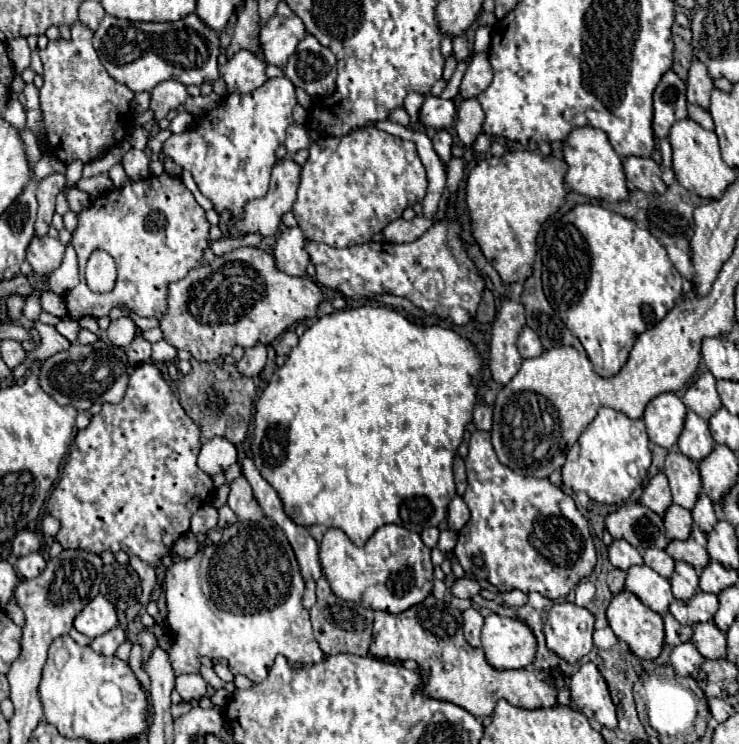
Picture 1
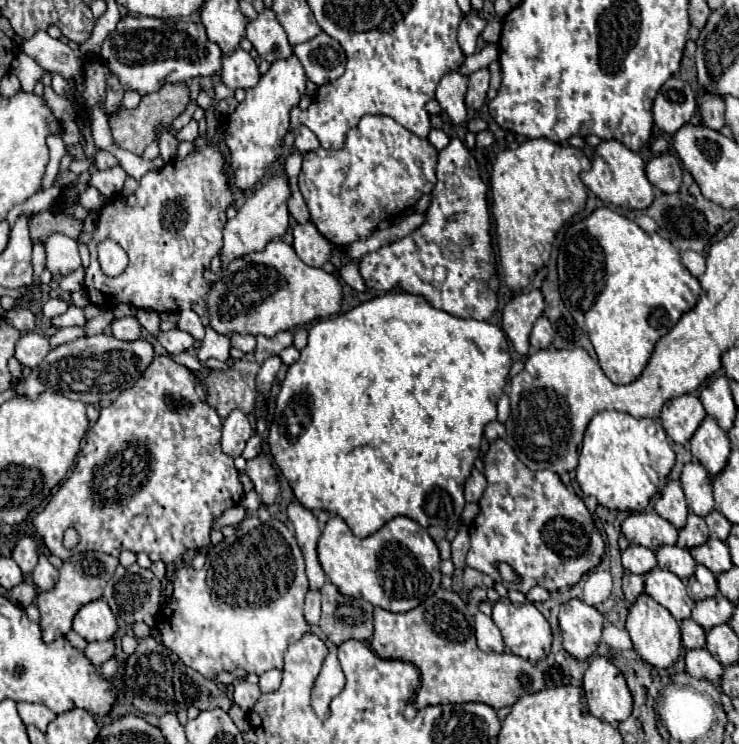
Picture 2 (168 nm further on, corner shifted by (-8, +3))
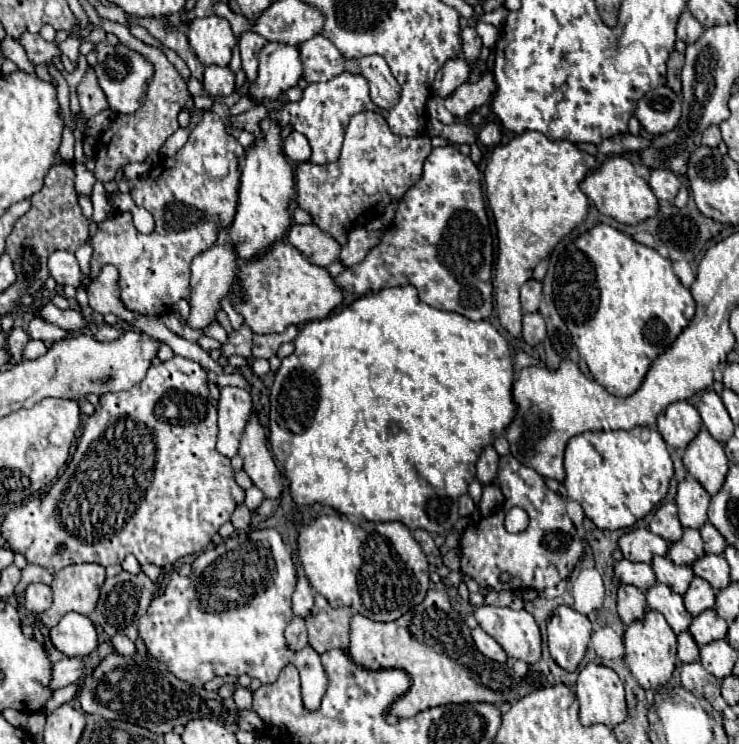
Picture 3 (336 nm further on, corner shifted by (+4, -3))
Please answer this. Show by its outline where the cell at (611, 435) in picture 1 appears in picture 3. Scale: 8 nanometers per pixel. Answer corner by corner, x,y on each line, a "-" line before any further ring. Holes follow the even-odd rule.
638,426
632,430
584,432
568,440
564,454
566,492
600,530
630,528
656,508
670,486
674,464
658,430

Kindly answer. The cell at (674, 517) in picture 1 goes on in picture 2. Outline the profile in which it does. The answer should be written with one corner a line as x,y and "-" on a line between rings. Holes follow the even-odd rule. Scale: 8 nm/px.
688,514
688,522
686,526
680,530
678,534
678,546
680,548
694,548
694,546
700,546
708,540
708,528
706,528
706,522
702,516
696,516
696,514

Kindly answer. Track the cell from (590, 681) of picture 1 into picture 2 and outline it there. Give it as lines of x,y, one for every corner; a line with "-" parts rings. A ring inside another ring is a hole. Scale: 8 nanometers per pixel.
604,656
594,658
584,672
584,692
590,712
602,722
616,724
632,712
632,696
626,680

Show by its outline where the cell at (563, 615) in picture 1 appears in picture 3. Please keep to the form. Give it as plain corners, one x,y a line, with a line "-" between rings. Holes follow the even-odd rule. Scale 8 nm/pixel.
558,606
548,622
548,648
560,668
574,672
590,642
590,620
570,606

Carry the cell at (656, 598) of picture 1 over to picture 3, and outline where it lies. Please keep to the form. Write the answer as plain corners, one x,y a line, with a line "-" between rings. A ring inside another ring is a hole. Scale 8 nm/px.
660,582
654,584
646,592
646,600
648,600
648,608
660,612
676,634
686,632
694,620
694,616
686,610
682,596
672,592
666,584
660,584

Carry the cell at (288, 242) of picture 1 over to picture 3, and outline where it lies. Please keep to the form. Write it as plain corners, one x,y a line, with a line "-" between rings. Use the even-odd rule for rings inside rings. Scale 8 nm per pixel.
292,224
288,232
288,242
296,246
300,252
304,252
304,256
308,256
312,264
320,264
320,266
328,266
334,260
338,260
342,248
330,234
326,234
314,224
310,226

